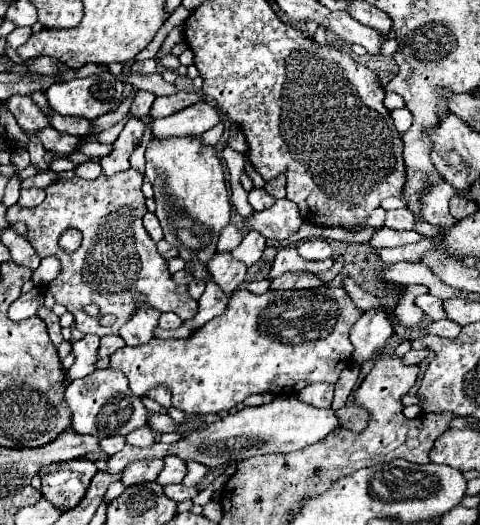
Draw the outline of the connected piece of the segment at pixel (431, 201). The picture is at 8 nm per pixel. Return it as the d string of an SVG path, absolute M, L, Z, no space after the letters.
M444 177L442 181L438 181L438 185L430 185L430 189L422 193L422 217L426 217L426 221L430 221L432 225L444 225L450 229L456 219L448 211L448 201L456 193L458 191Z

